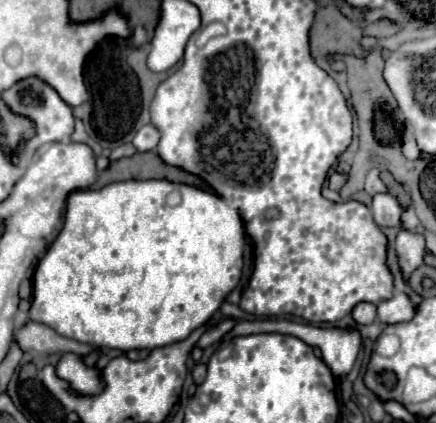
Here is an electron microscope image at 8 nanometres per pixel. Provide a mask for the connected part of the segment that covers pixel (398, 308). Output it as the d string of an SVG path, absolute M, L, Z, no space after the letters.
M396 293L392 299L378 305L378 319L386 325L410 321L416 315L416 303L406 293Z

